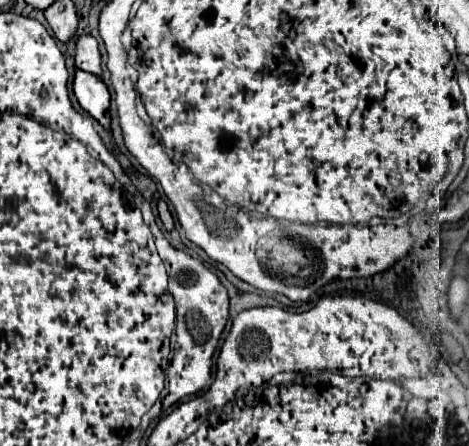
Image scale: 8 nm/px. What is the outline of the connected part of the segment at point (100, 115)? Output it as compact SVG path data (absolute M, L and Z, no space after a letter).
M76 69L74 77L74 95L80 103L80 107L92 115L106 131L110 129L110 93L102 79L94 75L86 75L84 71Z

